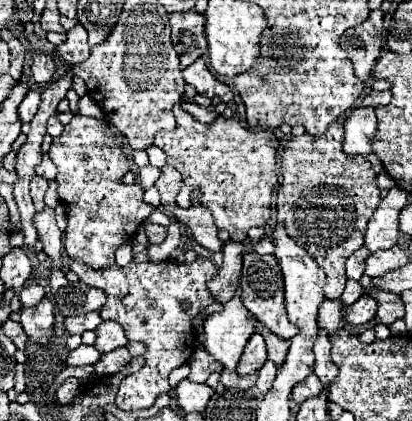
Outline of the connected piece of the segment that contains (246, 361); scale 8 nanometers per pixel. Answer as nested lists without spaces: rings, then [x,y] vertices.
[[[254,333],[250,337],[250,341],[248,341],[244,353],[242,353],[242,357],[240,357],[240,363],[238,363],[236,373],[240,377],[250,375],[250,373],[256,373],[256,371],[260,371],[260,367],[264,365],[264,361],[266,361],[266,345],[264,345],[264,339],[262,339],[262,335]]]

